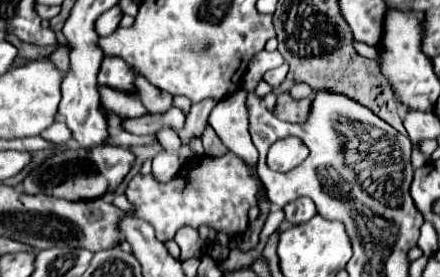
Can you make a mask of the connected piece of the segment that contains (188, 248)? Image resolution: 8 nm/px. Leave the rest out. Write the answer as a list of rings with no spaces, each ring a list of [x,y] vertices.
[[[182,228],[178,234],[176,234],[176,244],[180,246],[182,250],[182,260],[190,258],[190,256],[200,256],[206,252],[206,242],[198,236],[198,232],[194,228]]]

